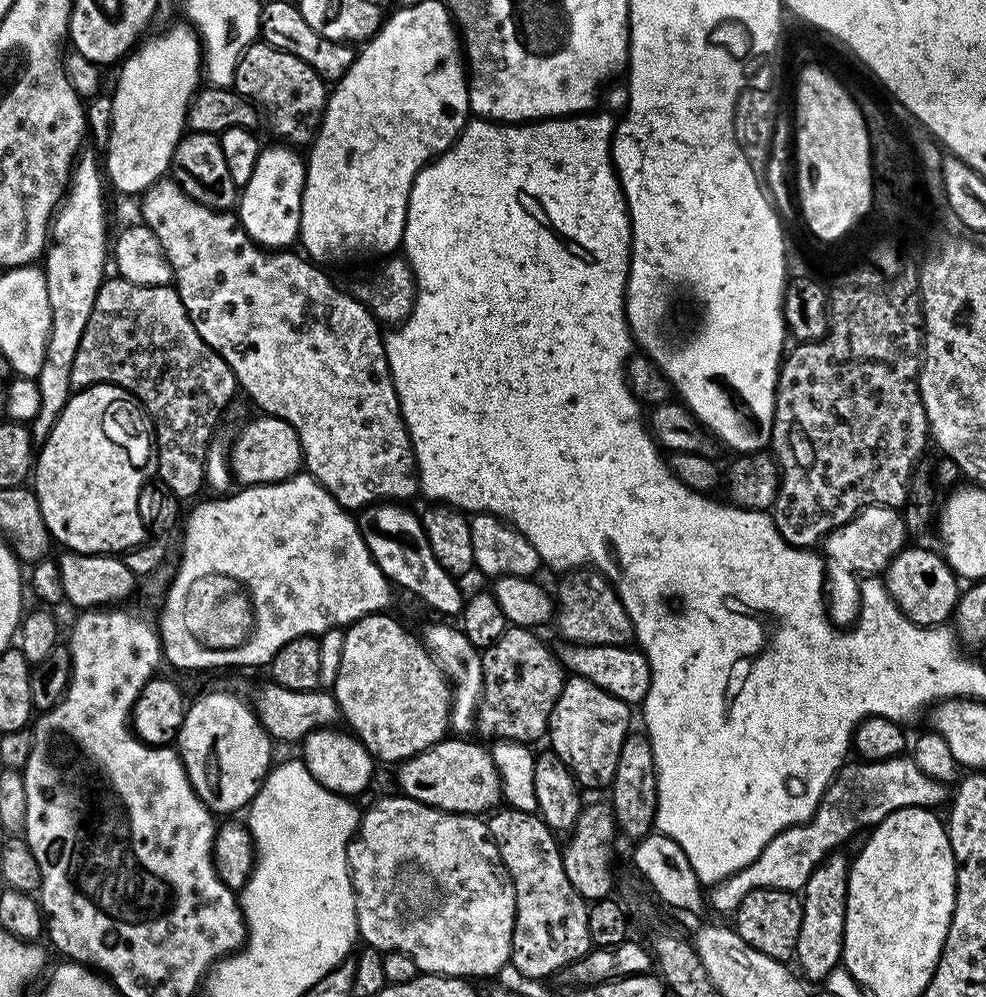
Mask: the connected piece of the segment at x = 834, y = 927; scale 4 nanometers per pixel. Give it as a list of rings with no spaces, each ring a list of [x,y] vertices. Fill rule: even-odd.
[[[837,850],[830,853],[823,862],[810,874],[806,886],[802,890],[802,930],[798,930],[798,946],[794,957],[795,963],[800,963],[799,971],[805,981],[827,981],[828,975],[835,968],[841,967],[844,955],[844,927],[846,926],[846,898],[848,897],[848,869],[849,857],[844,857],[843,851]]]

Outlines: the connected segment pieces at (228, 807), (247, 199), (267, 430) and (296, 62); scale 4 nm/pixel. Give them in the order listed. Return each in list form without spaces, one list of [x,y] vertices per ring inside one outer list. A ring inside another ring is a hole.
[[[208,692],[196,701],[187,705],[184,721],[178,737],[180,761],[184,764],[186,774],[194,786],[200,801],[214,814],[236,814],[236,811],[247,809],[258,790],[264,784],[264,779],[274,767],[272,760],[274,741],[268,731],[260,724],[255,711],[240,696],[232,692]]]
[[[284,144],[261,147],[250,182],[242,186],[238,196],[238,223],[255,244],[269,250],[288,250],[300,234],[300,211],[304,193],[306,160]]]
[[[257,415],[257,420],[252,420],[236,436],[236,441],[230,444],[230,463],[232,475],[241,485],[251,486],[254,484],[277,484],[280,480],[291,480],[293,476],[301,471],[304,451],[300,448],[300,439],[285,420],[277,416]]]
[[[263,42],[252,44],[241,54],[236,67],[234,91],[263,110],[266,124],[274,131],[309,134],[319,129],[330,95],[326,81],[317,72],[310,70],[302,58],[294,58],[294,54],[286,54],[286,50],[278,50]]]

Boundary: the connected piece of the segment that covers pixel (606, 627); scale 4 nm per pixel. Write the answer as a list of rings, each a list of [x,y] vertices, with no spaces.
[[[573,570],[561,580],[564,581],[554,589],[554,625],[564,642],[628,646],[635,641],[636,631],[630,614],[607,576],[595,570]]]

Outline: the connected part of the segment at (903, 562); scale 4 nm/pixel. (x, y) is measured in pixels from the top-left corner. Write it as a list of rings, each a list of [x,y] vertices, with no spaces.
[[[906,546],[895,556],[886,569],[886,587],[892,601],[900,607],[900,612],[921,628],[934,628],[956,611],[956,602],[962,591],[958,577],[939,551],[931,548]]]

